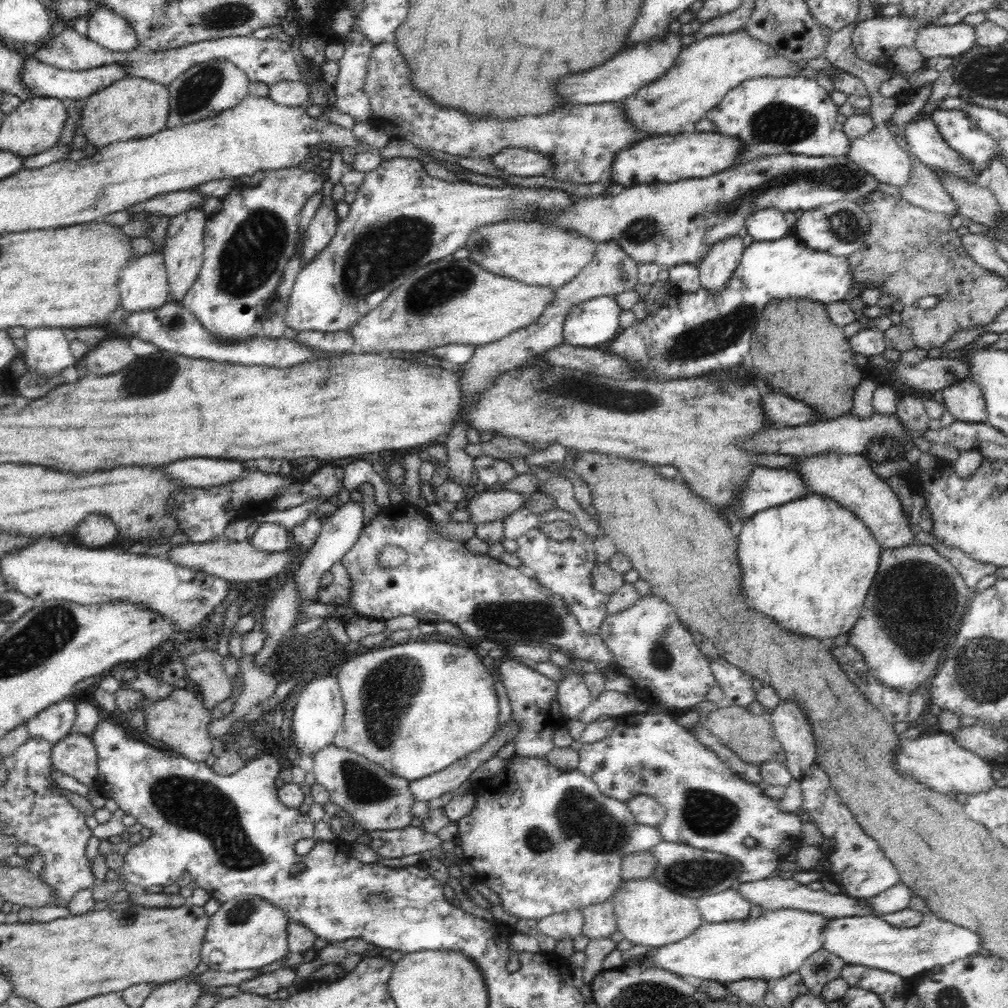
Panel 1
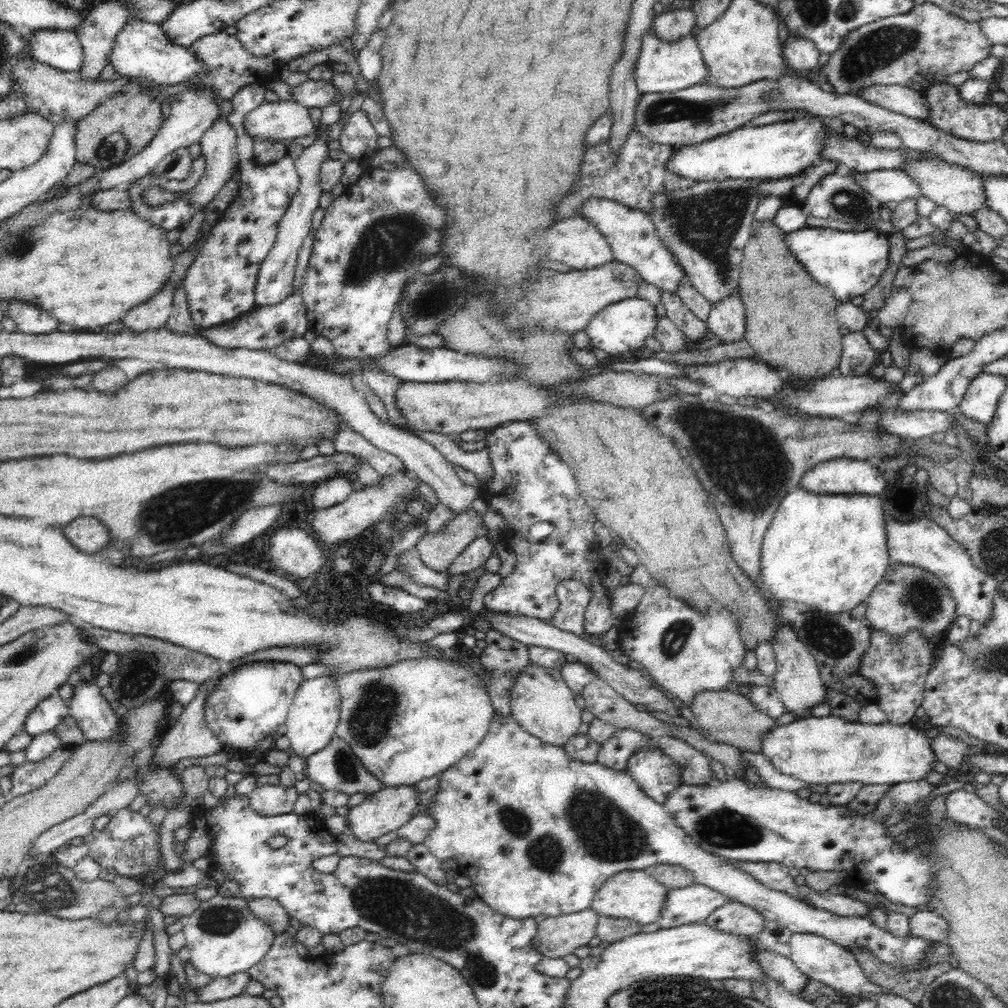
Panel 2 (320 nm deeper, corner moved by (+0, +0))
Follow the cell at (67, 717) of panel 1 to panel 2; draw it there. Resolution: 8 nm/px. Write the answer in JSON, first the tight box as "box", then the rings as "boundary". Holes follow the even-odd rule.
{"box":[24,692,69,738],"boundary":[[[56,692],[40,702],[35,710],[32,710],[25,722],[24,731],[32,738],[43,733],[52,732],[69,714],[68,705]]]}

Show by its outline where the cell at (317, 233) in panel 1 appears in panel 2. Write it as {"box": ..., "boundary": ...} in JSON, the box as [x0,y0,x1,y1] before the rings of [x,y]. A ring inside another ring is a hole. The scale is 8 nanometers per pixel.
{"box":[200,290,309,350],"boundary":[[[294,290],[288,298],[272,306],[255,306],[250,312],[242,314],[236,320],[225,322],[224,324],[205,328],[200,331],[200,337],[208,340],[210,343],[222,348],[248,348],[249,350],[274,350],[276,346],[292,340],[292,338],[304,338],[304,333],[309,330],[307,310],[300,290]]]}

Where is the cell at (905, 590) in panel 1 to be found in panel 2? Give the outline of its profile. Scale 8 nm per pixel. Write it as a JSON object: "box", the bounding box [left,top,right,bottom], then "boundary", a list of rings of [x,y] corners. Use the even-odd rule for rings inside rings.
{"box":[865,563,957,639],"boundary":[[[891,563],[865,602],[868,626],[884,629],[886,633],[894,635],[894,639],[901,638],[910,629],[922,629],[922,633],[928,637],[936,636],[946,630],[957,617],[956,602],[944,583],[935,574],[916,565]]]}

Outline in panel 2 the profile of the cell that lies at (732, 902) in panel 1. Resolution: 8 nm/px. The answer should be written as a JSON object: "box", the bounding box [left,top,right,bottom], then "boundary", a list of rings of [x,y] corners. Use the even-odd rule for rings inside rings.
{"box":[704,901,765,936],"boundary":[[[728,901],[704,920],[716,930],[738,936],[758,936],[764,930],[765,918],[751,906]]]}

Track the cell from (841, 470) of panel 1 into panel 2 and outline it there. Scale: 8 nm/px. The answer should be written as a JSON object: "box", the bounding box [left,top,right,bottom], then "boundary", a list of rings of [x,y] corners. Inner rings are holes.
{"box":[886,510,1000,624],"boundary":[[[886,510],[886,545],[892,563],[916,565],[935,574],[944,583],[956,602],[956,616],[965,616],[986,624],[992,618],[994,596],[1000,582],[992,575],[978,570],[971,556],[937,522],[927,517],[902,522]]]}

